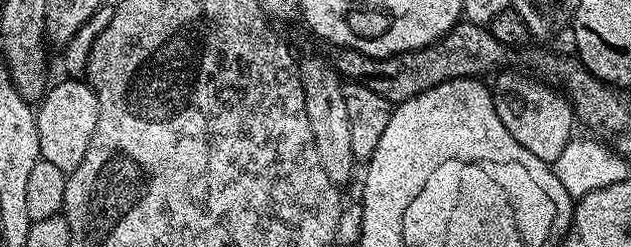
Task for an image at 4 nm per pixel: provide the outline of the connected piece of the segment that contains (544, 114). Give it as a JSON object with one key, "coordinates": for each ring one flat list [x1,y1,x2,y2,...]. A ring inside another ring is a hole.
{"coordinates":[[501,72,495,78,496,85,491,86,492,102,498,111,498,119,506,123,506,131,510,131,510,135,514,135,514,139,518,139,518,143,530,151,530,155,538,155,538,159,549,163,556,162,566,143,574,136,572,105,563,92,543,80,531,81,520,73,508,72]]}

